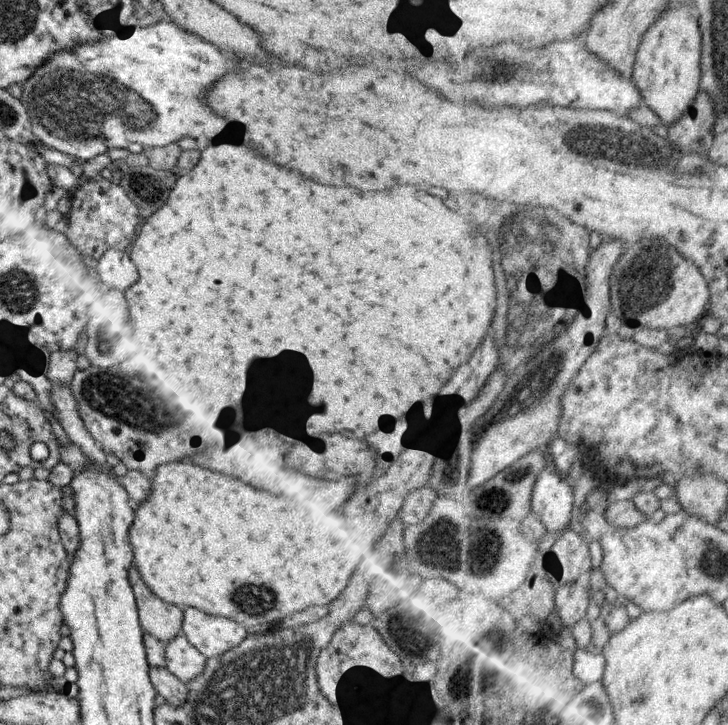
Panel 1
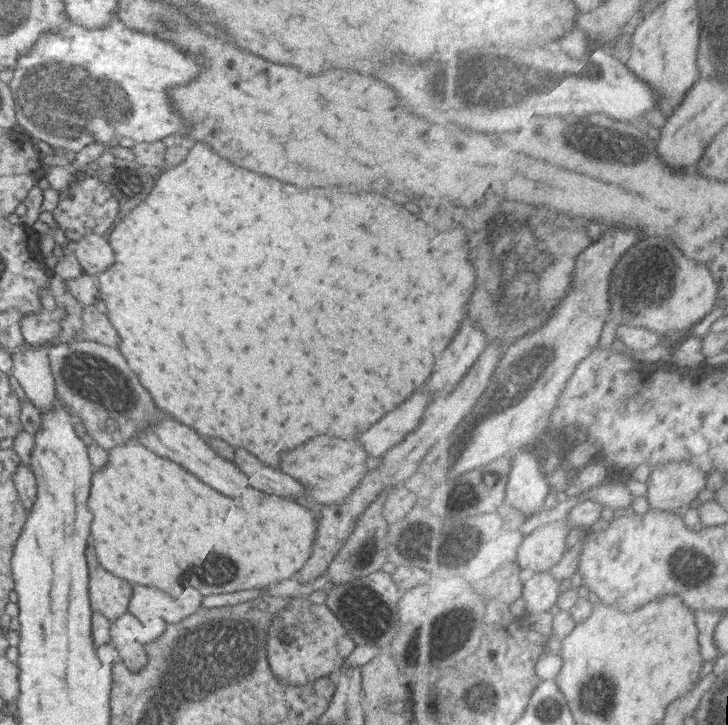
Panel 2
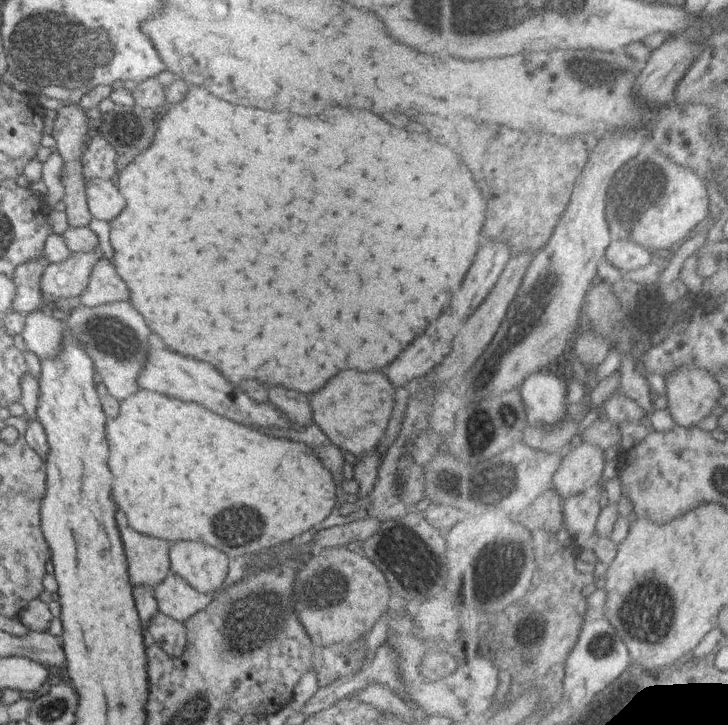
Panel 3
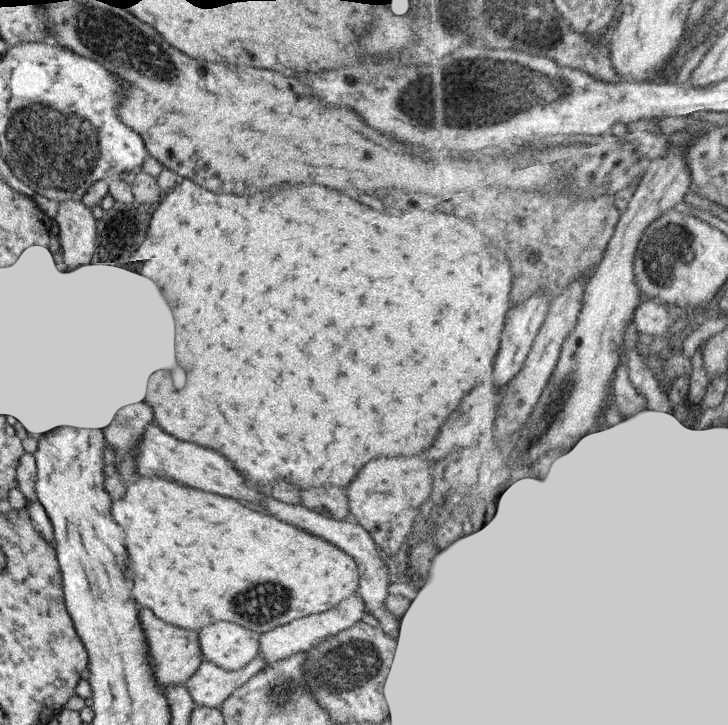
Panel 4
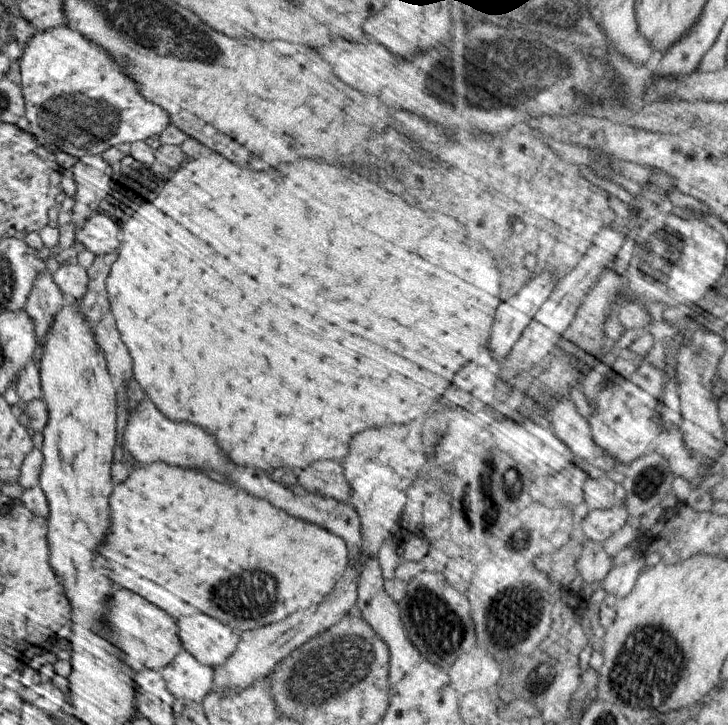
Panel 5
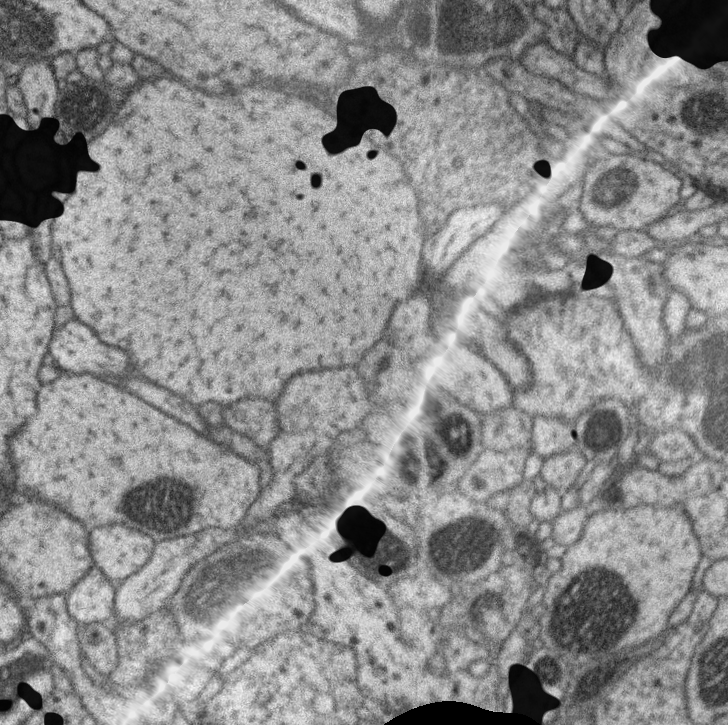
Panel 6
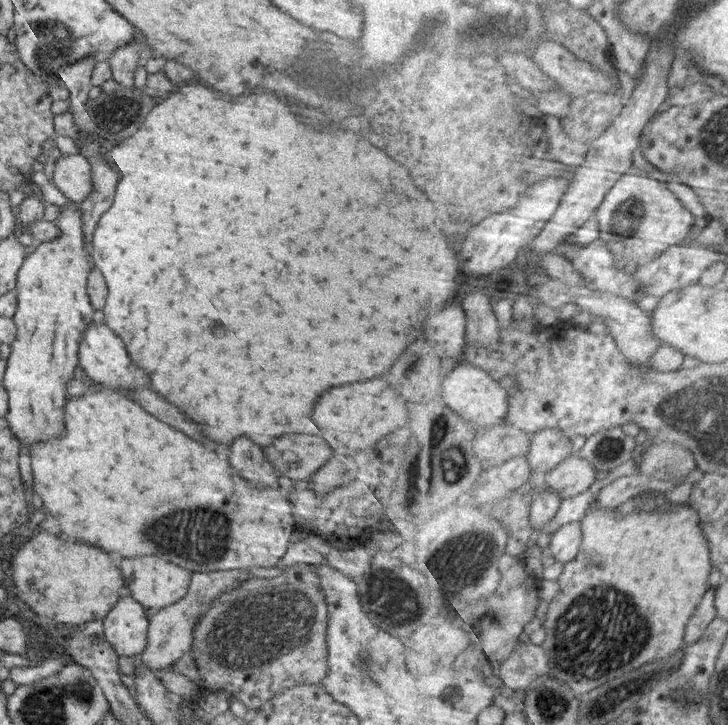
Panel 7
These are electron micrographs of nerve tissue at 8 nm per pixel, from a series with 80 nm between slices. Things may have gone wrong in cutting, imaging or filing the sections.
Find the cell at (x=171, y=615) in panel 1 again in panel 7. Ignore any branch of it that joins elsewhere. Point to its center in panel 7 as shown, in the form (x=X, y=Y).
(x=72, y=584)

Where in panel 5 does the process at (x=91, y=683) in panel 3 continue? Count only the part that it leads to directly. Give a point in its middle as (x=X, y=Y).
(x=78, y=446)

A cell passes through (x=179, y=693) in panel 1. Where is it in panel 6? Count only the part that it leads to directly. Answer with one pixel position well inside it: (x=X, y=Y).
(x=96, y=640)

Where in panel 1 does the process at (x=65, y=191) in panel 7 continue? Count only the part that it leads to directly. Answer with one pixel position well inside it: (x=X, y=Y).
(x=114, y=267)

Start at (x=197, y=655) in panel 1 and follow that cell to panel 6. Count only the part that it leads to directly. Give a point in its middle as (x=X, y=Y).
(x=90, y=601)

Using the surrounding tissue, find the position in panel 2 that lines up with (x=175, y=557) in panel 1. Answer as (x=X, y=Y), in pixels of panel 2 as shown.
(x=133, y=536)

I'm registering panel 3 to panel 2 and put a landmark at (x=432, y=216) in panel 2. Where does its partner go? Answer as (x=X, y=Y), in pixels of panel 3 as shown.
(x=451, y=138)

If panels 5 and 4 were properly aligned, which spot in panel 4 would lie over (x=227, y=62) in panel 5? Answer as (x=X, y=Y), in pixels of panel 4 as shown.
(x=188, y=81)

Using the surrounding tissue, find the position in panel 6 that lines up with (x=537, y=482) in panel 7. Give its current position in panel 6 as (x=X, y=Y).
(x=539, y=465)

